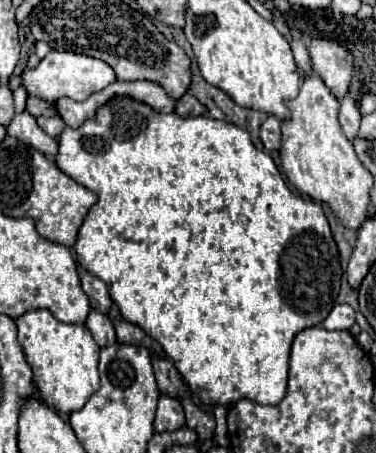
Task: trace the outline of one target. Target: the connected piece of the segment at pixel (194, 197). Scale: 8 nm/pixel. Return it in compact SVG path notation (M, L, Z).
M127 96L111 98L107 104L99 106L95 116L87 118L87 122L83 122L83 126L79 128L65 126L63 134L59 136L59 150L55 156L55 164L77 184L93 190L99 198L97 204L91 206L79 230L75 244L77 262L89 274L101 278L109 286L109 294L127 322L141 326L151 338L155 338L163 346L167 356L175 362L175 368L189 384L191 392L197 394L205 404L231 406L241 398L251 398L259 404L279 404L287 390L289 350L295 334L301 332L303 328L321 324L335 306L339 294L339 282L341 282L339 252L331 236L323 208L315 202L303 200L301 196L293 194L287 188L273 158L253 146L251 134L247 130L223 120L213 120L209 116L183 118L175 112L159 114L151 110L151 106Z

